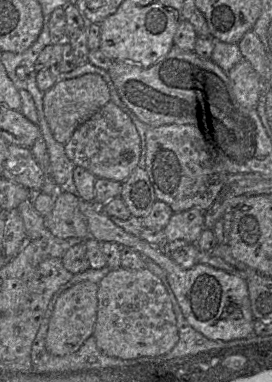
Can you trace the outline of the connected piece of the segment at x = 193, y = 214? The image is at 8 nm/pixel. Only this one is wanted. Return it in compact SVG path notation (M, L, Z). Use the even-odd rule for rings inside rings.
M197 208L173 213L163 229L166 242L184 240L188 244L195 244L205 229L204 213Z

